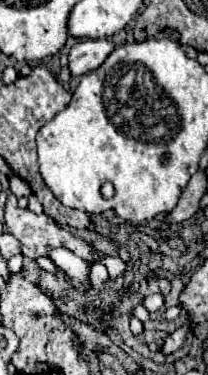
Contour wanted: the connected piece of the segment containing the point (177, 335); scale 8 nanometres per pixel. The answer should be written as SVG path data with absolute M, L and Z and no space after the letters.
M191 324L189 326L181 327L174 333L170 334L162 345L161 351L164 355L170 355L173 352L182 348L185 344L186 336L192 330Z

